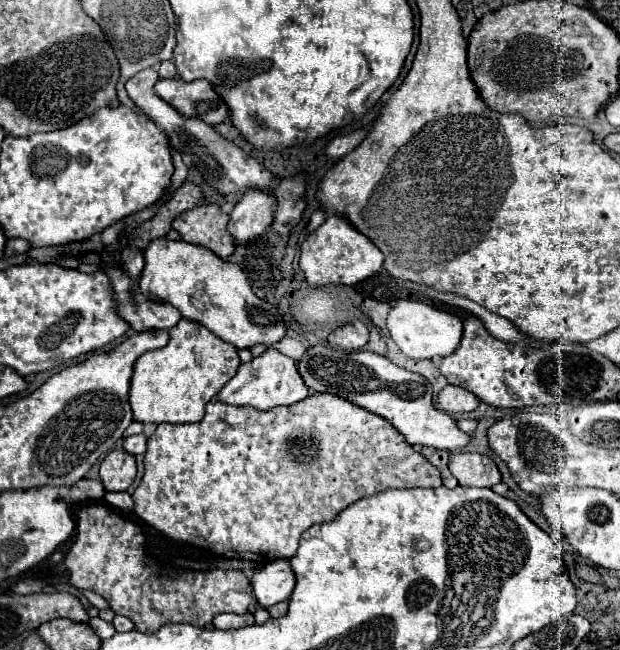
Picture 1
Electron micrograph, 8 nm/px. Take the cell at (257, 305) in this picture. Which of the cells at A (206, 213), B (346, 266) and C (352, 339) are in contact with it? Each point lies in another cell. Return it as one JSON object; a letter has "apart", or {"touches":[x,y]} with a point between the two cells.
{"A":{"touches":[205,247]},"B":"apart","C":"apart"}

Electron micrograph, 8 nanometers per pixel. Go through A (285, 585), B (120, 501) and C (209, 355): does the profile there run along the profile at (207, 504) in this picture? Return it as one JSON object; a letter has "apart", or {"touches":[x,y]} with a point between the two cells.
{"A":{"touches":[275,560]},"B":{"touches":[132,503]},"C":{"touches":[187,422]}}

